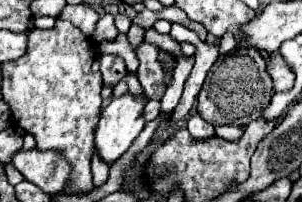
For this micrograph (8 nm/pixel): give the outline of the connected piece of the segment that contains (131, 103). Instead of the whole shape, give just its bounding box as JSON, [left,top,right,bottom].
[95,94,145,164]

